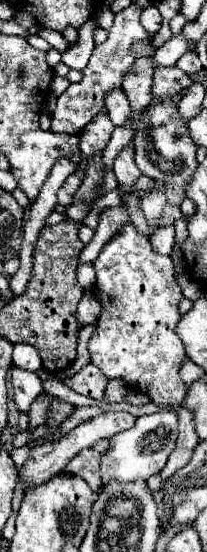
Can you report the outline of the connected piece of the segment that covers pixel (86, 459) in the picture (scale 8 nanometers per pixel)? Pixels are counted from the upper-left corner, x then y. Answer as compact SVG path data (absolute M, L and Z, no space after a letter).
M87 448L83 452L79 452L65 468L67 474L77 474L81 478L87 480L89 486L93 486L93 490L101 488L101 476L99 476L99 458L101 454L93 448Z

